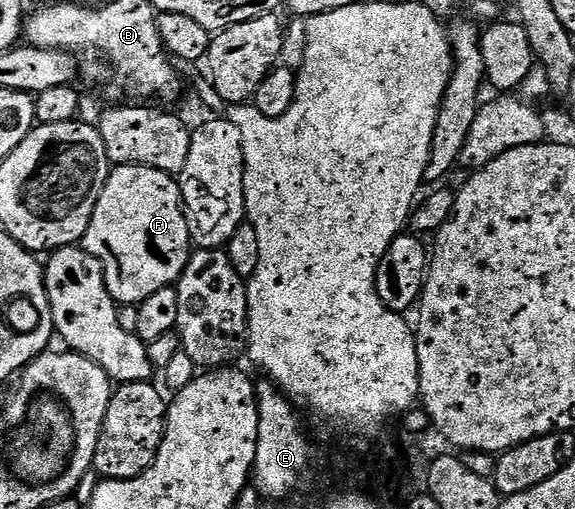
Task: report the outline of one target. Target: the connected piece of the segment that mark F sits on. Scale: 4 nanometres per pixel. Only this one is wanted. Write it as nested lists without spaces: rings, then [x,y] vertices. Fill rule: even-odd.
[[[120,164],[111,171],[108,182],[104,186],[104,194],[100,194],[100,202],[96,202],[96,210],[92,214],[92,230],[114,230],[106,228],[106,224],[118,224],[118,290],[114,303],[140,305],[158,290],[177,285],[192,255],[190,238],[190,221],[186,219],[186,209],[182,206],[182,190],[178,181],[169,172],[161,172],[155,168],[145,168],[139,164]]]

